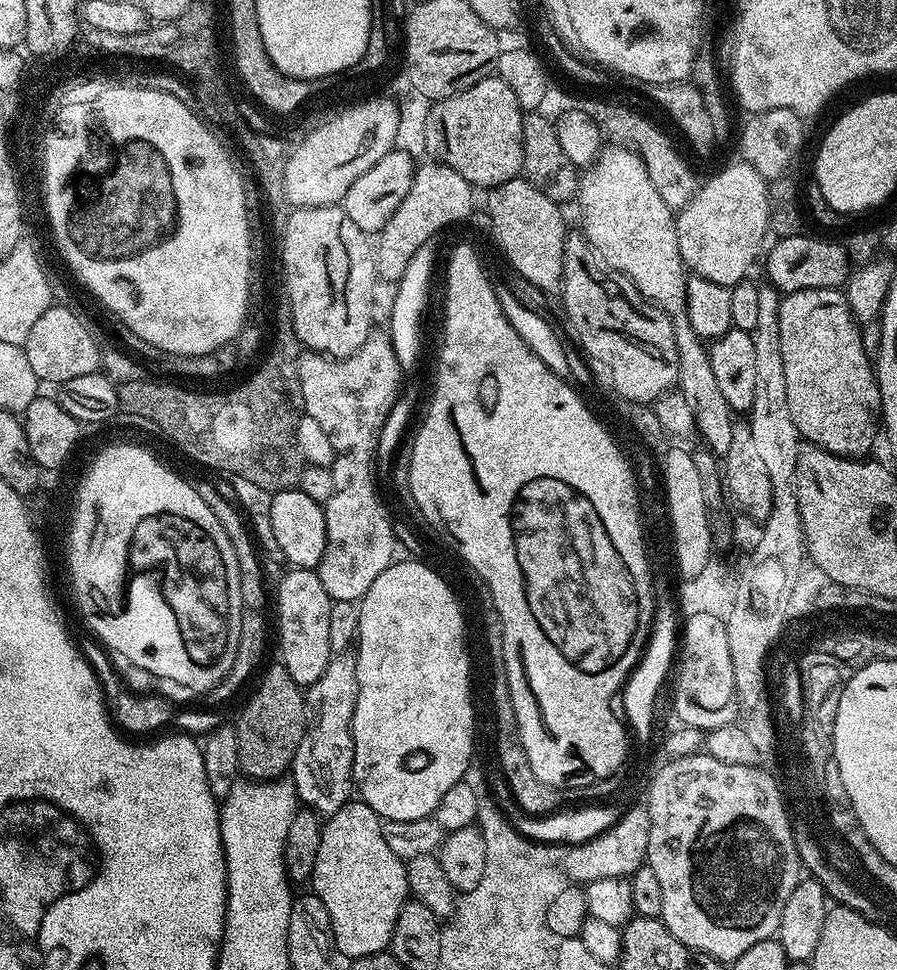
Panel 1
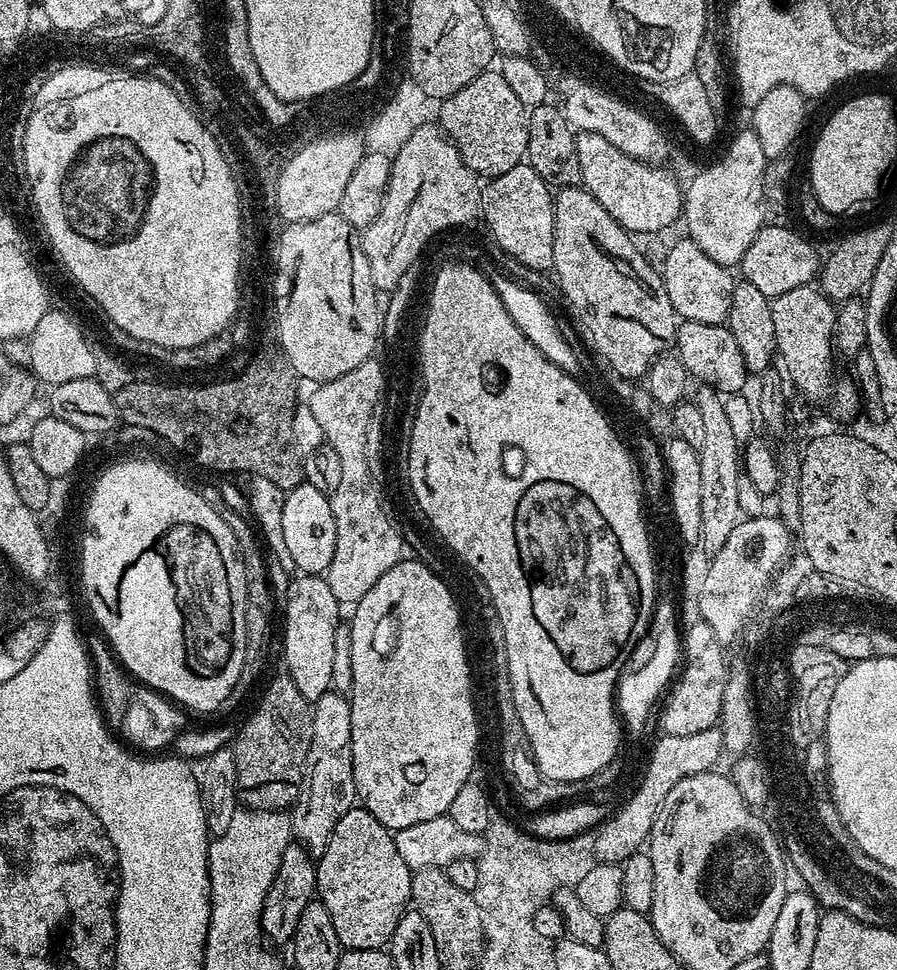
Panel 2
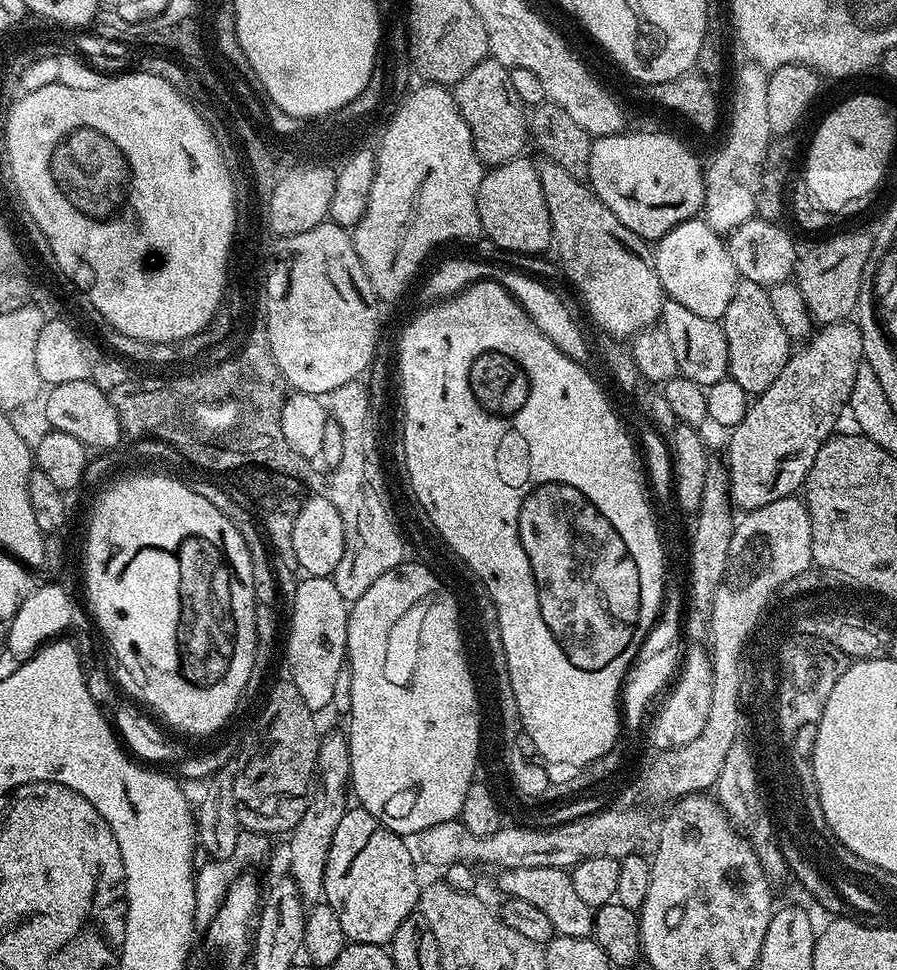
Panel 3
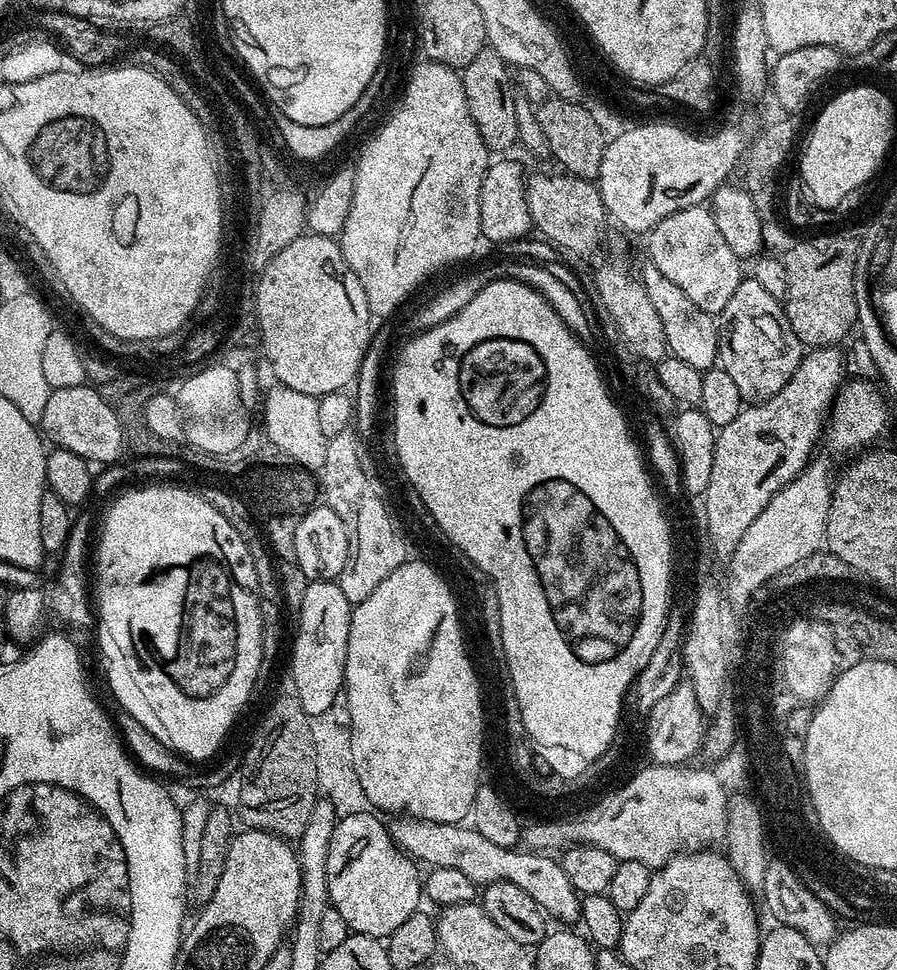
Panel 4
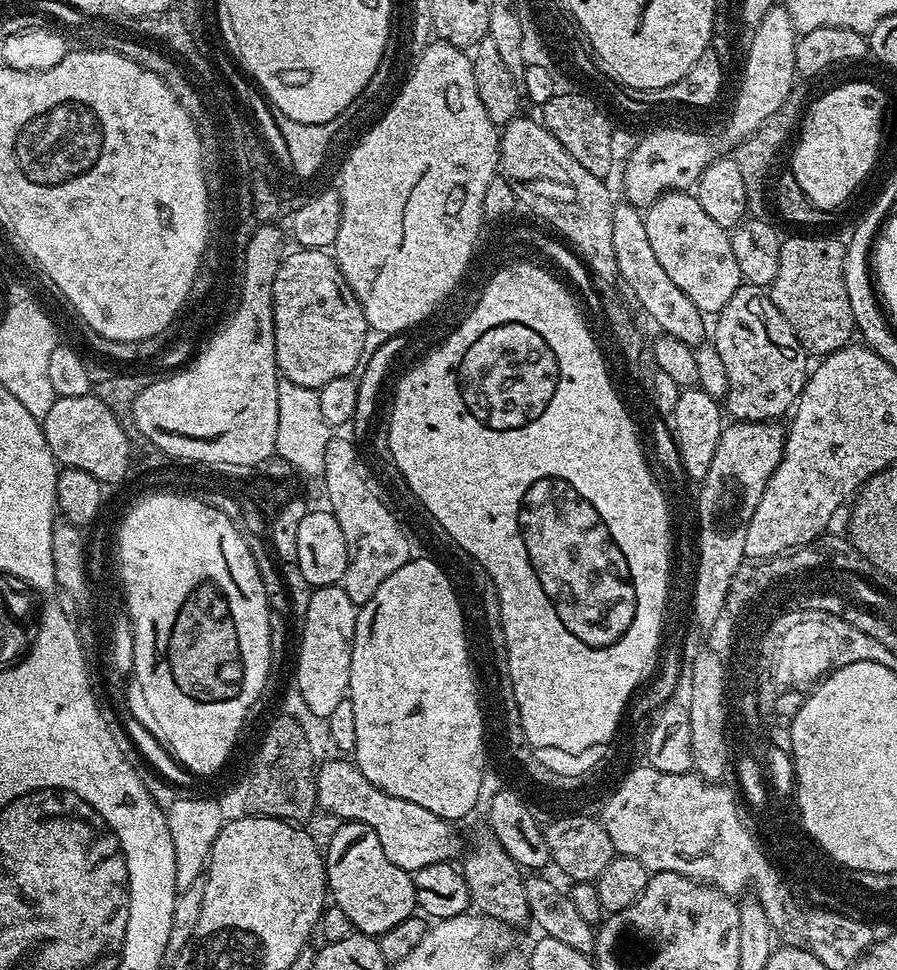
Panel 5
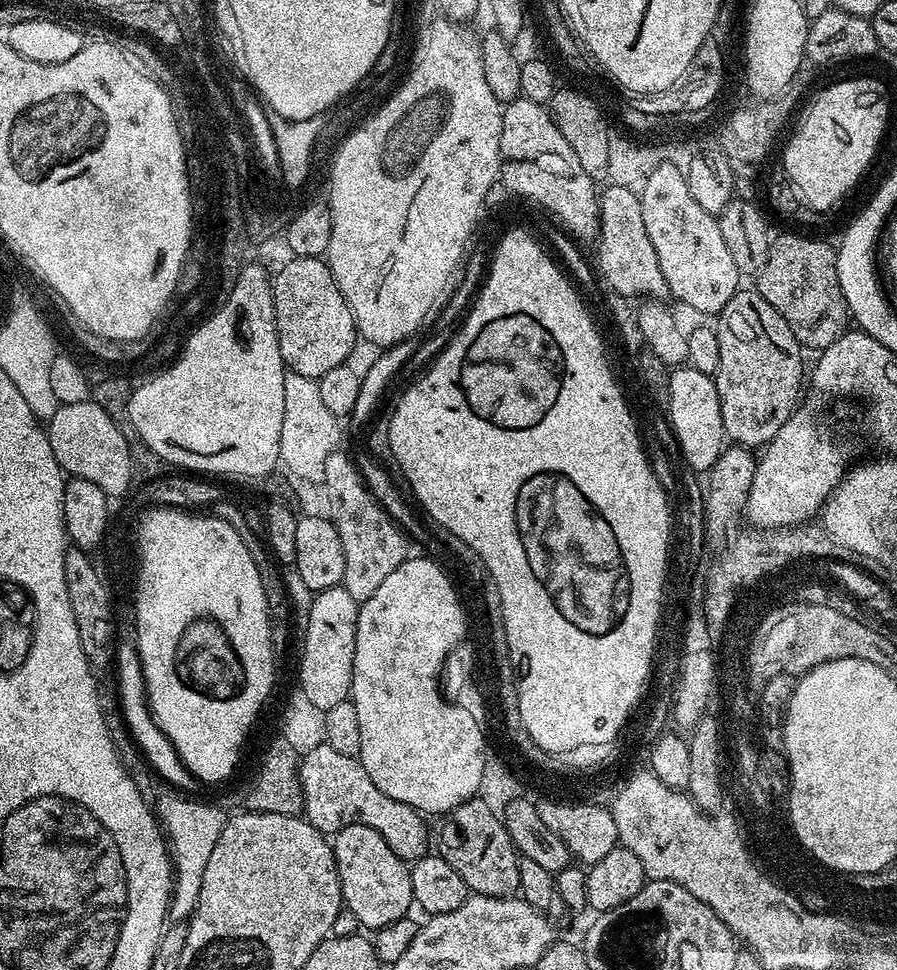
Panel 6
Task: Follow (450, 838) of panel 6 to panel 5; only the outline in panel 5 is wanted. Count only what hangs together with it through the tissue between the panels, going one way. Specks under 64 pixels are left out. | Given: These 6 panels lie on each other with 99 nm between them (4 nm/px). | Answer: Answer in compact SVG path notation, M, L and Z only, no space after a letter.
M484 830L477 838L474 852L470 852L467 853L469 856L464 864L462 863L462 871L472 895L475 911L497 920L503 926L526 922L528 924L530 915L526 898L526 880L524 876L520 877L522 875L520 865L512 861L510 854L506 854L506 850L498 842L498 838L488 830Z

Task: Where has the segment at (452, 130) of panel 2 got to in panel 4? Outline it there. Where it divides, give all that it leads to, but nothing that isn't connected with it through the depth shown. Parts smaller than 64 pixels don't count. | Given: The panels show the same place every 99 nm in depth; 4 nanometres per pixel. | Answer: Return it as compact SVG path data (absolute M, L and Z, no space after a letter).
M491 50L479 52L462 70L460 84L464 88L470 118L474 118L478 134L482 134L482 142L493 153L507 153L504 151L518 140L518 114L514 114L516 92L509 65Z

